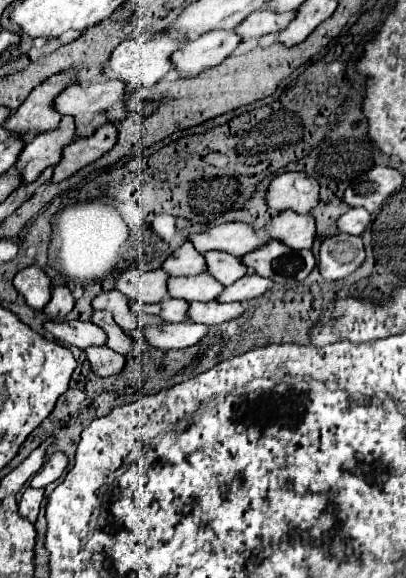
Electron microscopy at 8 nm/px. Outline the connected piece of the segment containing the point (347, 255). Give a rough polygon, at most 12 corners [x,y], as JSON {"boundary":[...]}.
{"boundary":[[359,236],[321,244],[319,272],[343,280],[365,262]]}

